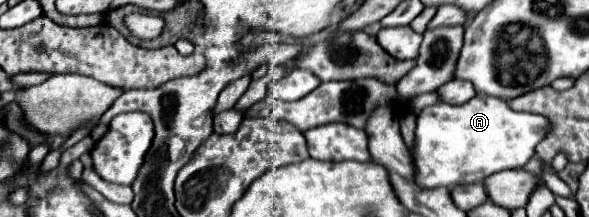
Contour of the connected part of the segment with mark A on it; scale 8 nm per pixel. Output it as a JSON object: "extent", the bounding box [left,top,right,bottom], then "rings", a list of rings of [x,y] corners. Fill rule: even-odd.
{"extent":[410,95,548,189],"rings":[[[476,95],[462,105],[436,103],[416,117],[416,137],[410,149],[416,167],[414,179],[424,189],[450,189],[480,183],[488,177],[478,173],[492,175],[504,169],[518,169],[534,155],[534,147],[548,129],[548,121],[542,115],[514,111],[500,97]]]}

